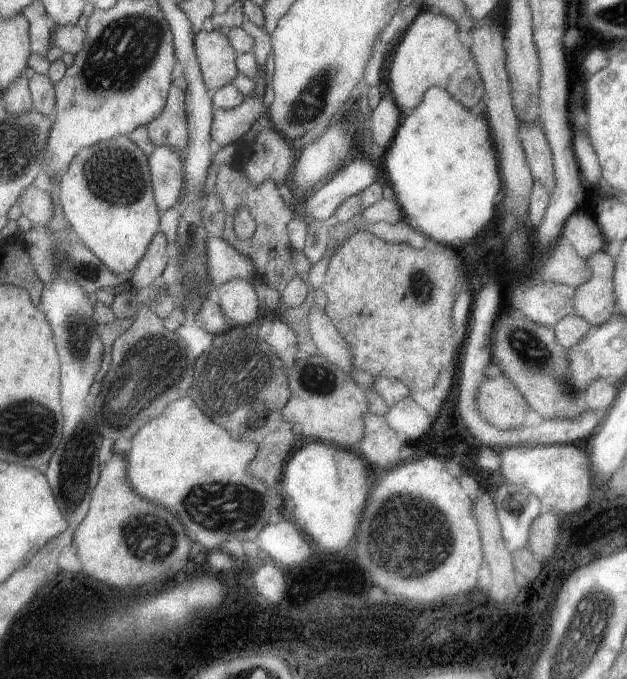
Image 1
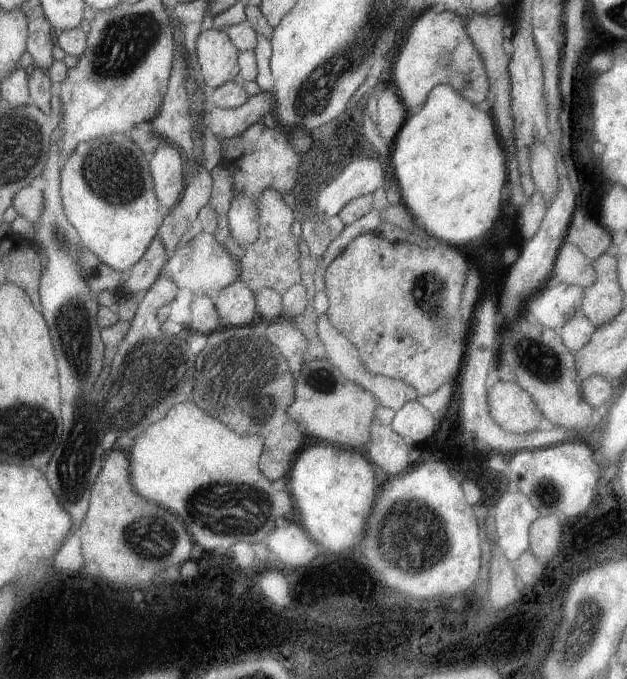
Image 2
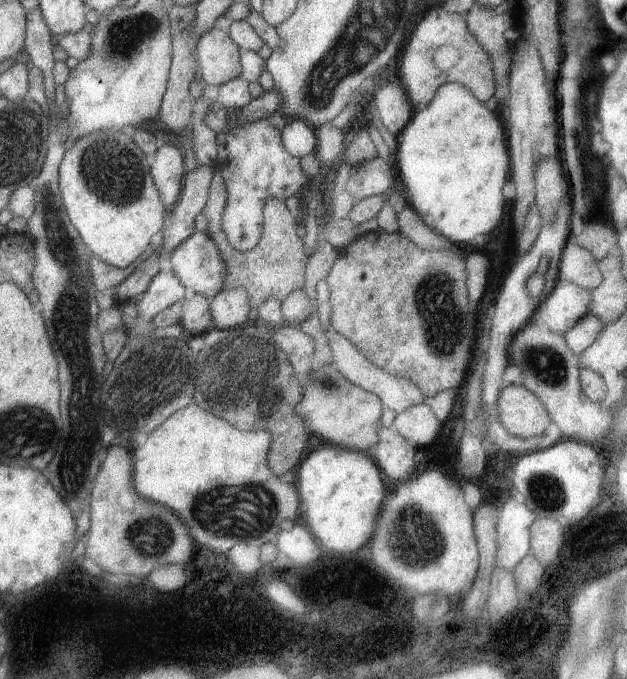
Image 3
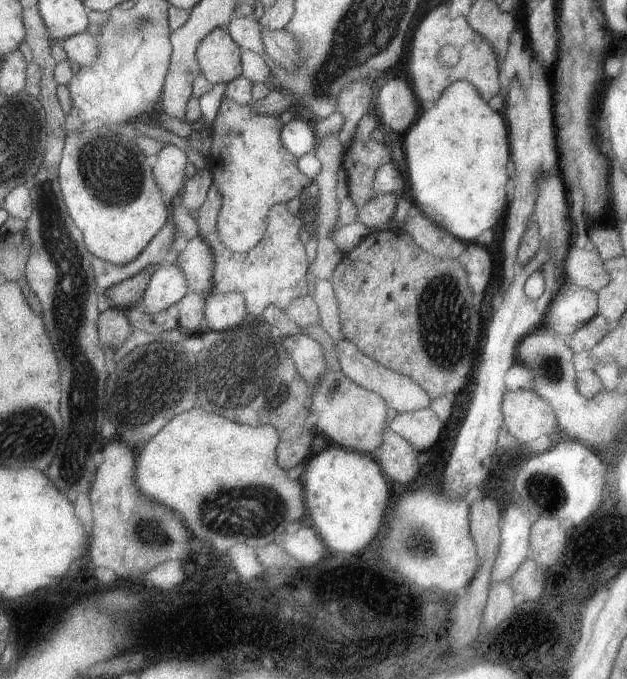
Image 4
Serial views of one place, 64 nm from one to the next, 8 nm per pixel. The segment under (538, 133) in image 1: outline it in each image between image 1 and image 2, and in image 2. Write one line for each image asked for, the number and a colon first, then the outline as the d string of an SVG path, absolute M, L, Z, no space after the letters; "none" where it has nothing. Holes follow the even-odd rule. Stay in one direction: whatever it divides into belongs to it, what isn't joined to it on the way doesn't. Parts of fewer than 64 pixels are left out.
2: M533 142L529 146L529 166L531 166L531 178L535 182L535 190L543 194L547 206L551 204L553 196L557 194L559 188L559 178L557 178L557 164L555 164L555 154L551 152L547 142Z

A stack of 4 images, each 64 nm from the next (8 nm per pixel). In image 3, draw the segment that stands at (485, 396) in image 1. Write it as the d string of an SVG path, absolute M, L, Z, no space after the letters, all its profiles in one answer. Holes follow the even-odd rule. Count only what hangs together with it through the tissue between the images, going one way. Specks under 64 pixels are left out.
M501 386L495 400L495 412L505 430L523 440L545 434L551 422L543 402L523 386Z

